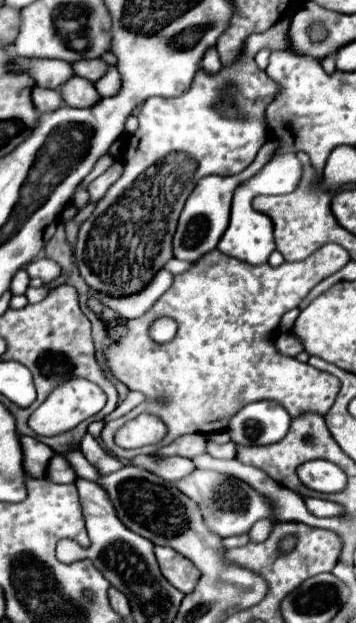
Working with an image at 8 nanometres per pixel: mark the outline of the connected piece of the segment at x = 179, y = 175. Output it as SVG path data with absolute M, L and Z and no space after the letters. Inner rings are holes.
M286 16L268 32L252 34L244 48L244 58L232 68L222 68L220 76L204 76L204 70L200 70L192 88L182 96L148 98L140 106L140 128L128 138L124 148L124 174L108 188L78 232L76 266L90 288L110 298L140 292L174 258L172 236L176 220L196 182L208 174L234 176L252 164L268 140L264 126L266 104L278 92L276 82L258 70L254 54L266 46L272 50L286 46L288 24L290 18ZM228 90L236 90L230 98L240 108L238 120L228 120L216 110Z

